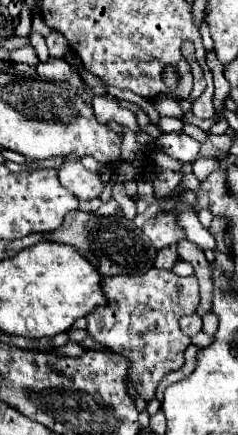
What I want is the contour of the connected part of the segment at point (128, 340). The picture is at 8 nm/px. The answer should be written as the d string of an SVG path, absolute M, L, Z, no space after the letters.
M152 267L138 275L102 277L100 285L106 295L106 305L96 307L86 315L88 333L100 345L110 347L132 361L132 371L128 375L130 391L140 393L144 401L150 401L162 377L184 365L184 351L190 345L190 337L182 335L178 319L196 313L196 307L200 305L198 279L196 275L178 277L168 269Z

